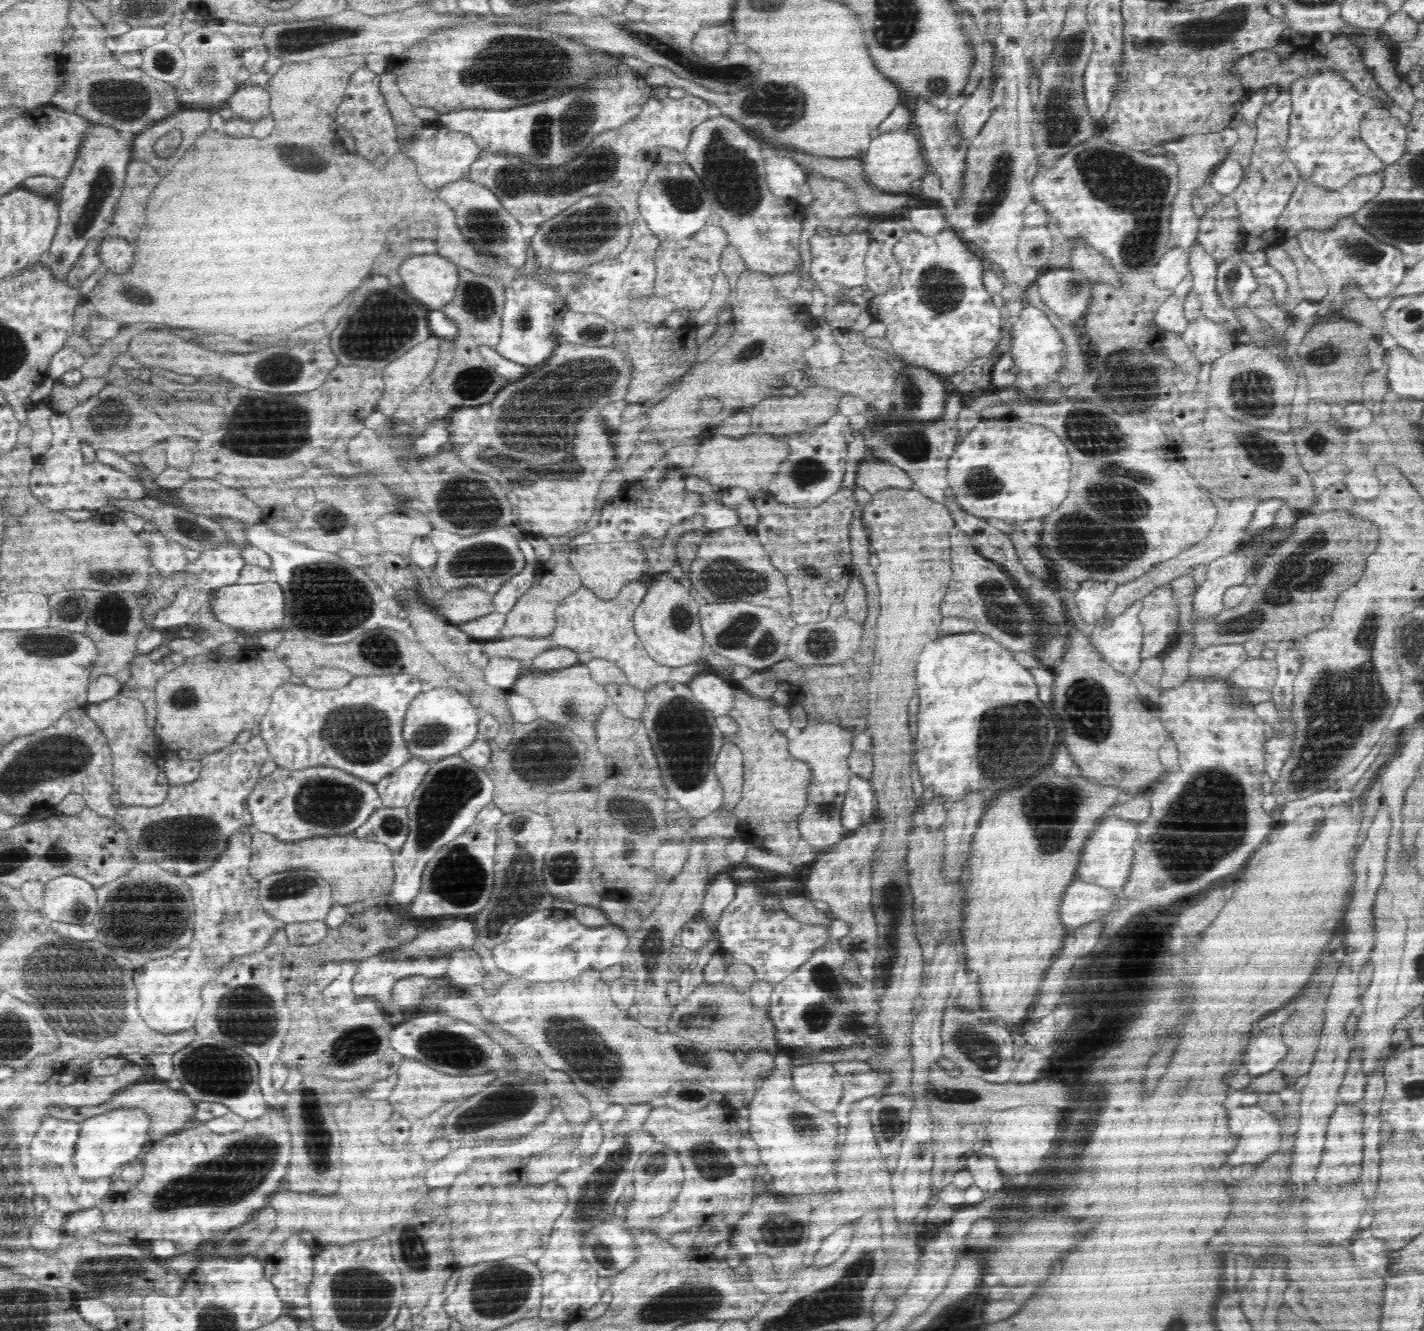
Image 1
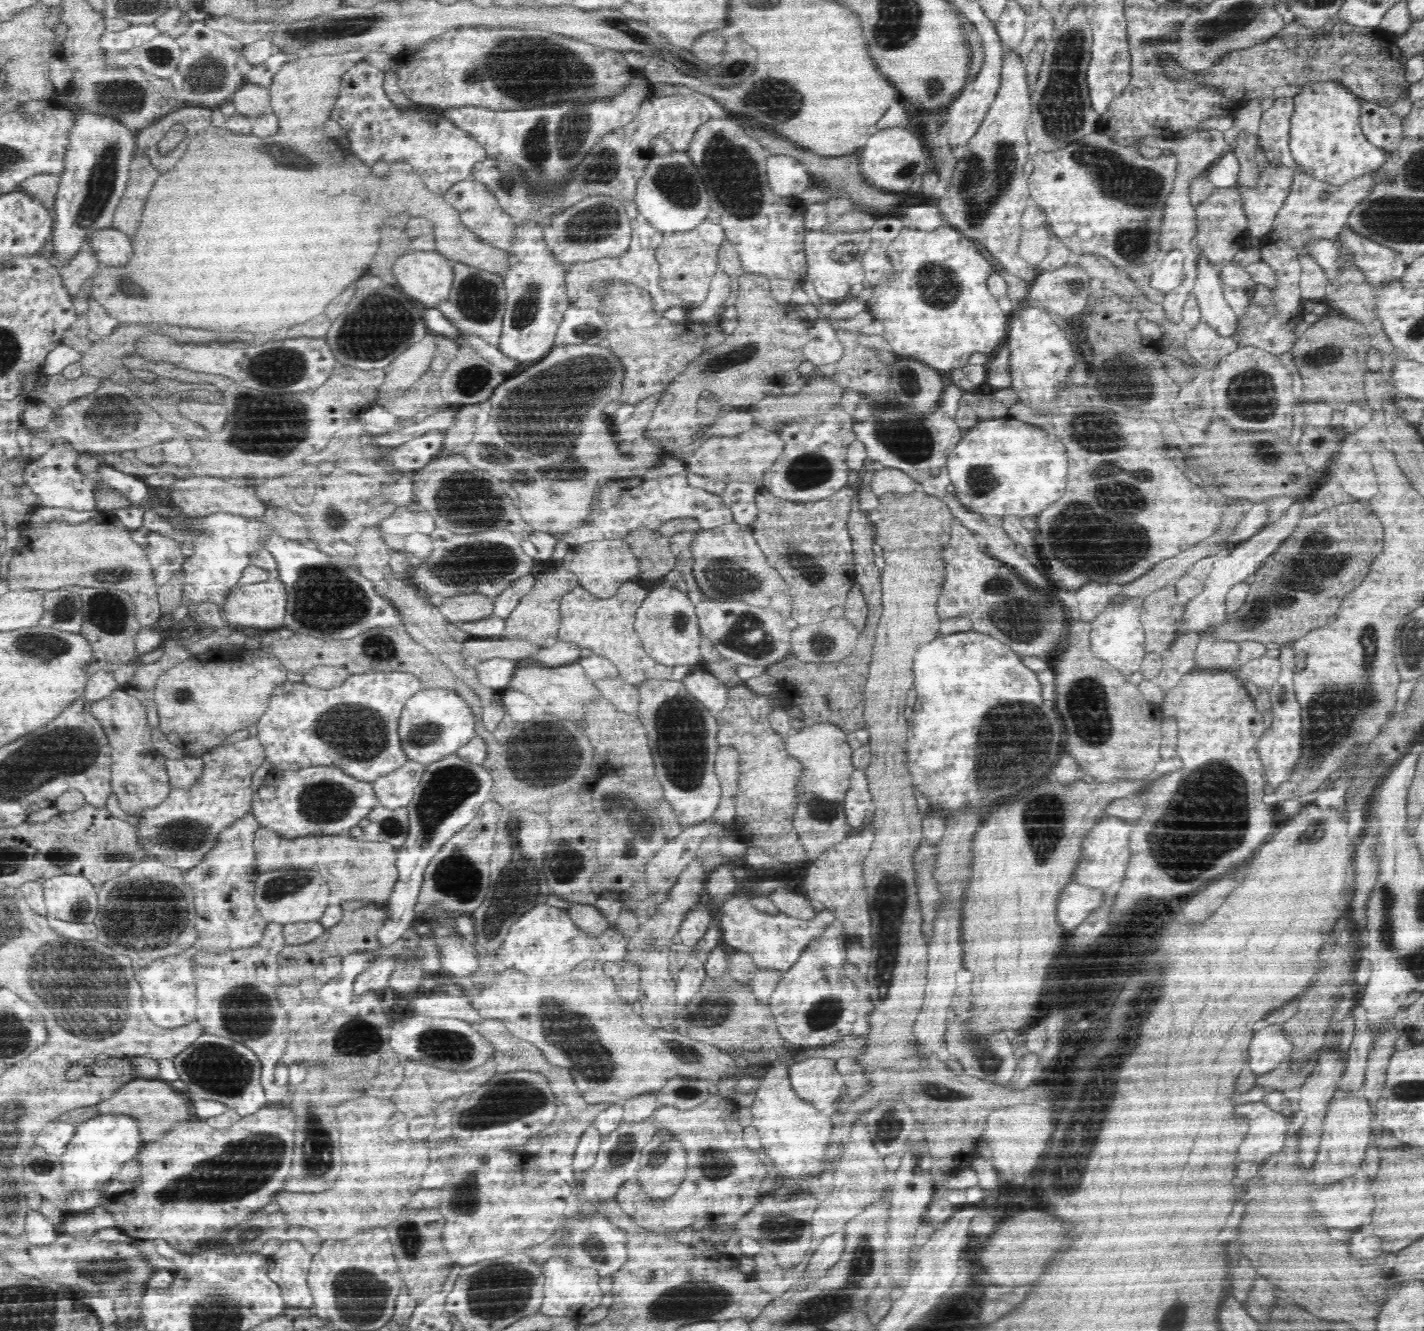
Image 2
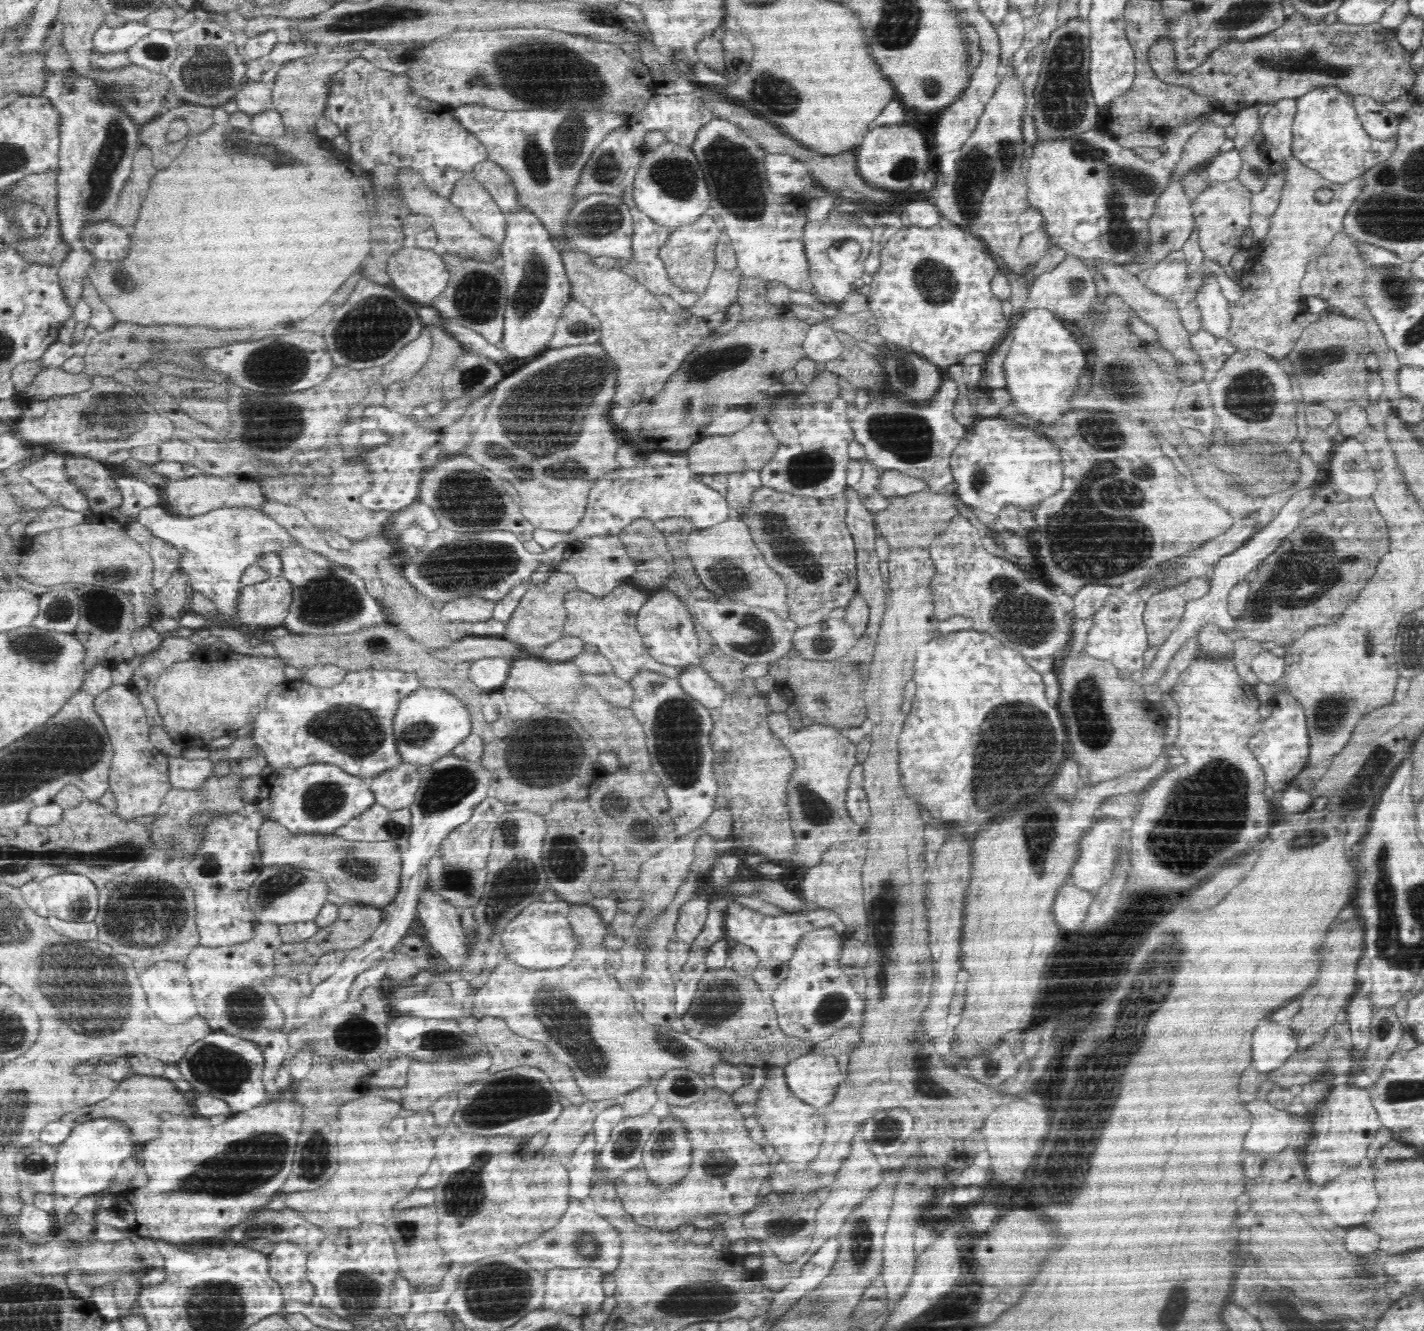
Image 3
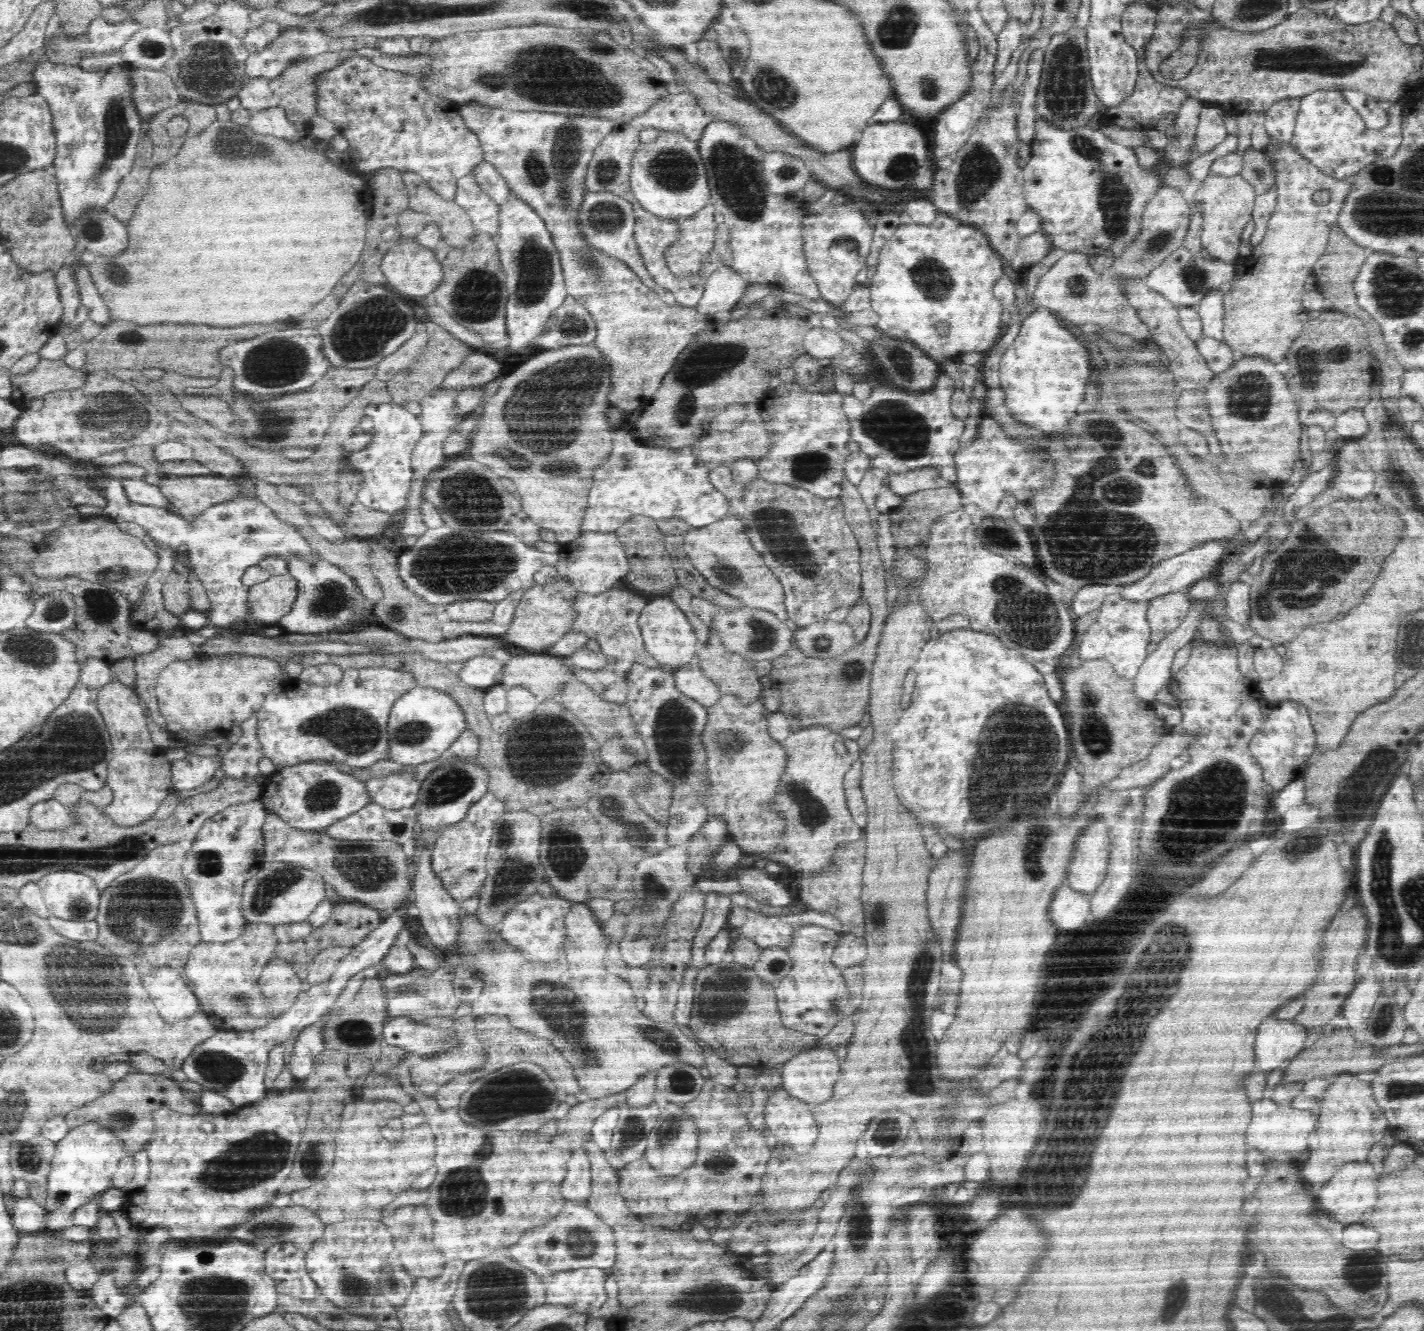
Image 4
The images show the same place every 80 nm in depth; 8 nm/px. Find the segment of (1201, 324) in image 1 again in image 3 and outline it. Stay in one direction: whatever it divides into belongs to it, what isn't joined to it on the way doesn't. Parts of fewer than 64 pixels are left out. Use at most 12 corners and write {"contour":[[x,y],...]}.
{"contour":[[1206,330],[1190,336],[1208,370],[1220,370],[1236,346]]}

